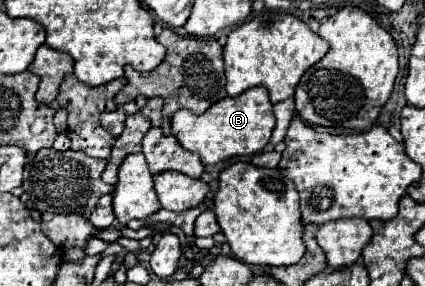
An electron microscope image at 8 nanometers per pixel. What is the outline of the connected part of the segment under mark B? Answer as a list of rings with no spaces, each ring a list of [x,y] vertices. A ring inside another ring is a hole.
[[[263,86],[251,88],[235,98],[223,98],[215,102],[203,114],[191,114],[189,110],[179,110],[171,118],[173,136],[179,140],[183,148],[201,156],[203,164],[217,164],[233,156],[253,156],[261,152],[275,128],[273,104],[269,100],[269,92]]]

